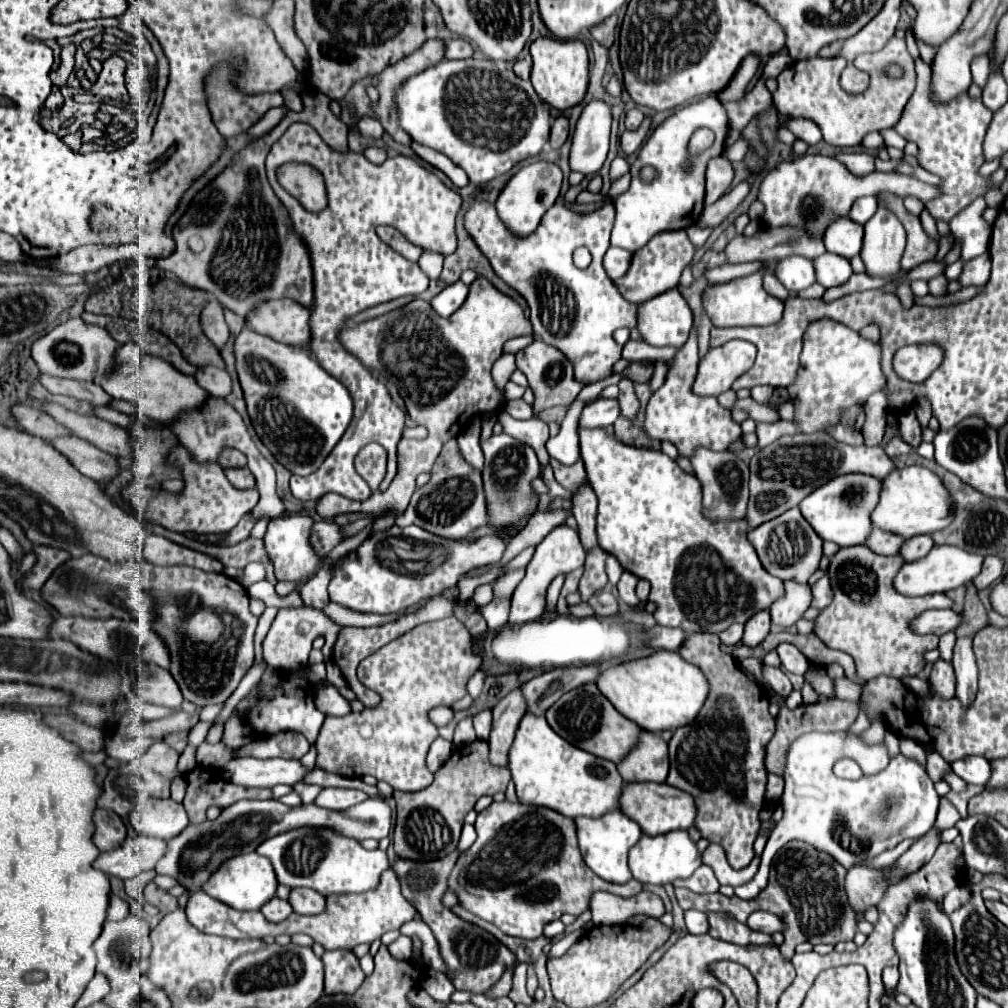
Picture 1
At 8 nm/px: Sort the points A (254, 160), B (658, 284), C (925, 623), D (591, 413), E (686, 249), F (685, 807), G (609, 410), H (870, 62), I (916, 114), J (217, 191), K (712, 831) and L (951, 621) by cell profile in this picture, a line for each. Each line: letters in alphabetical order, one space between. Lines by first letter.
A J
B E
C L
D G
F
H
I
K

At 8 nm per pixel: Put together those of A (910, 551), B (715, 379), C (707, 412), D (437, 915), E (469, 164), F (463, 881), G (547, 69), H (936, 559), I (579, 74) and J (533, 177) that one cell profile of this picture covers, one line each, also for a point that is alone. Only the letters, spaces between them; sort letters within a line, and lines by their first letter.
A
B
C
D
E
F
G I
H
J

